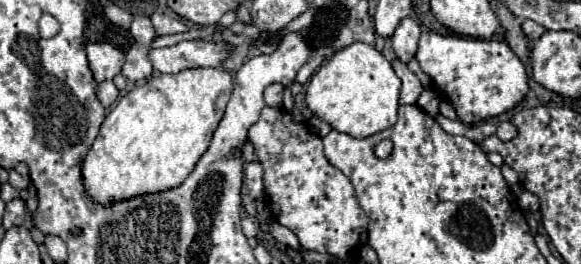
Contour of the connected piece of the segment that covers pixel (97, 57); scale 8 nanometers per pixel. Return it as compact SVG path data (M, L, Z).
M95 42L87 44L87 60L93 78L97 82L103 82L103 80L113 80L113 76L121 72L125 64L125 54L109 42Z

